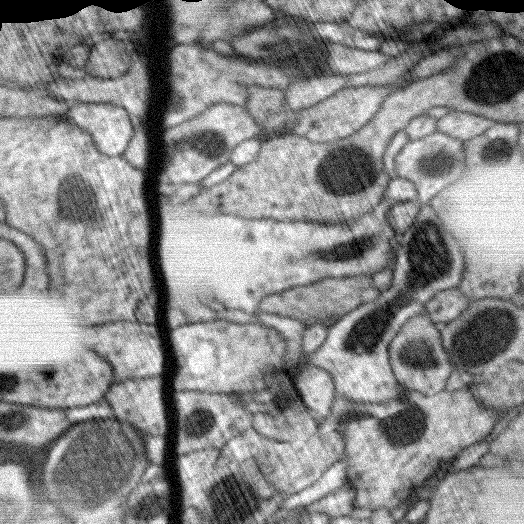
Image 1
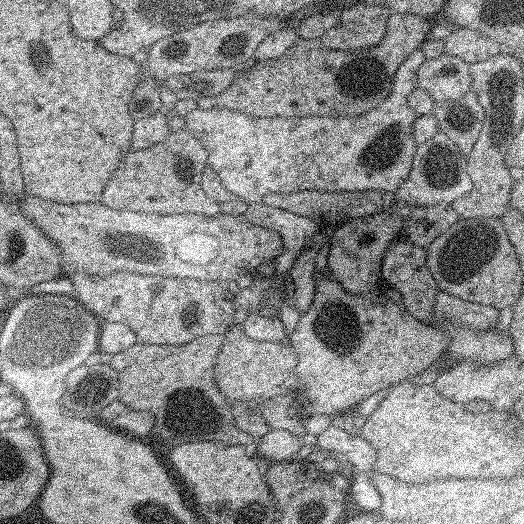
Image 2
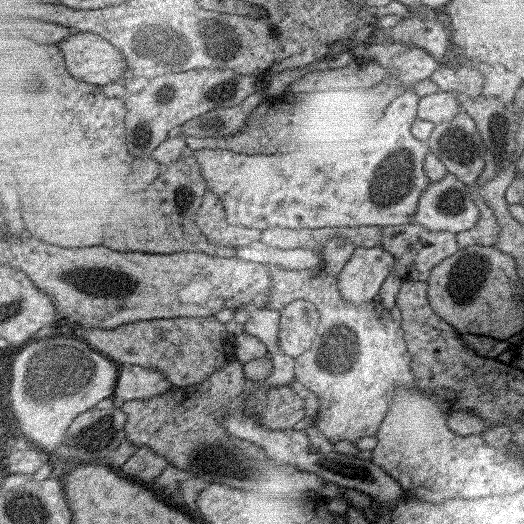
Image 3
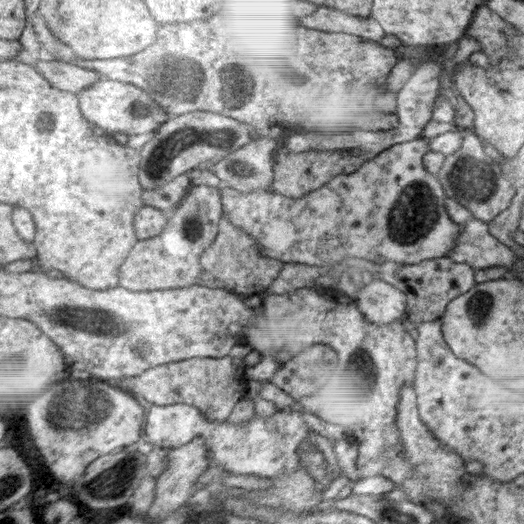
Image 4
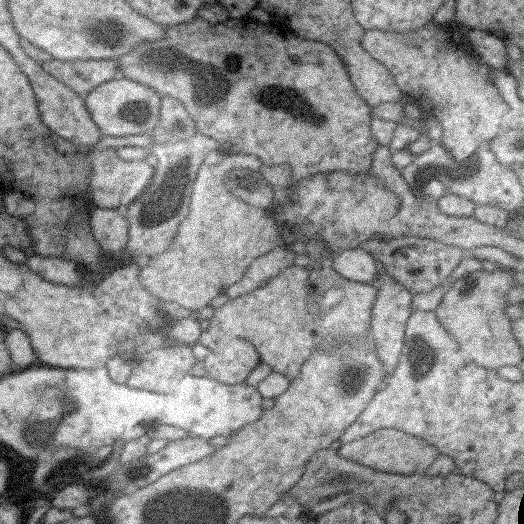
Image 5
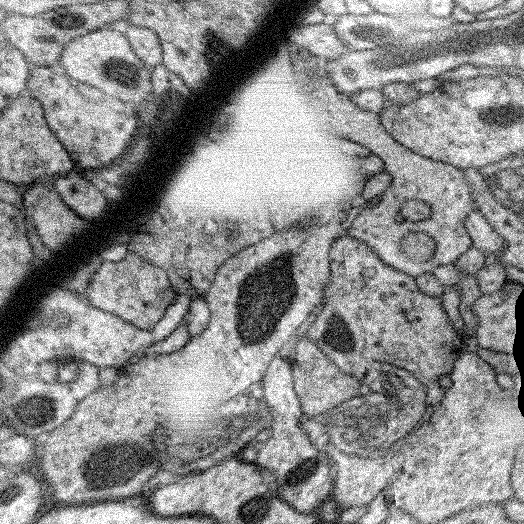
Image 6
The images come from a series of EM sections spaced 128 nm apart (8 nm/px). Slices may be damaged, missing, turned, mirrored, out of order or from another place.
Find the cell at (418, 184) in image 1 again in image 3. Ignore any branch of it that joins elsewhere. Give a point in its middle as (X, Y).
(439, 107)

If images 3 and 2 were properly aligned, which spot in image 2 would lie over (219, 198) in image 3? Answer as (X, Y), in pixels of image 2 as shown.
(215, 158)

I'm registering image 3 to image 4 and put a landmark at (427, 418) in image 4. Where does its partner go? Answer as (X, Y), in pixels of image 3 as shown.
(404, 380)

